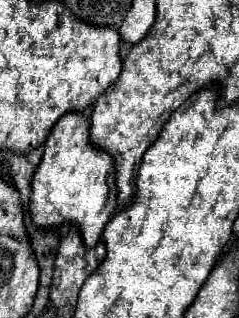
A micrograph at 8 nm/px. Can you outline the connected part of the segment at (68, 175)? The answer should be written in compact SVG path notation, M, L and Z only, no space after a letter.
M65 113L51 129L45 141L43 159L33 175L33 191L29 211L33 221L41 227L57 227L63 221L73 221L81 229L81 237L87 247L95 247L107 221L117 211L117 183L115 183L115 159L91 143L89 139L89 119L83 113Z

